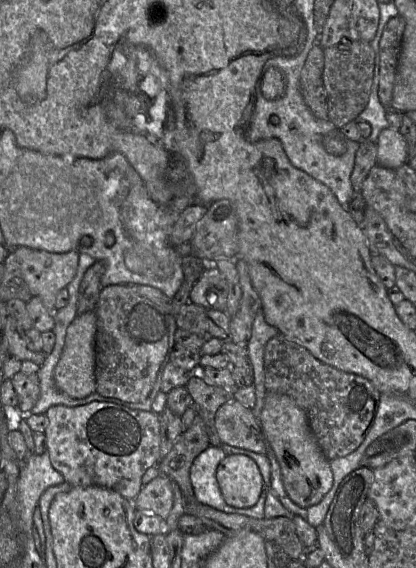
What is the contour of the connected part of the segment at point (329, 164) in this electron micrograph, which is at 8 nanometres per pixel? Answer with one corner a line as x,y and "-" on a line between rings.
311,29
300,54
293,57
277,56
266,62
265,71
267,68
276,68
283,72
287,82
286,90
281,98
268,100
262,95
260,85
256,85
255,109
246,130
246,137
252,142
269,138
280,140
291,164
327,186
348,211
348,205
355,194
351,174
361,143
346,140
347,151
340,156
329,154
322,145
325,135
341,131
328,116
327,92
323,82
324,52
319,45
315,45
316,42
316,31

